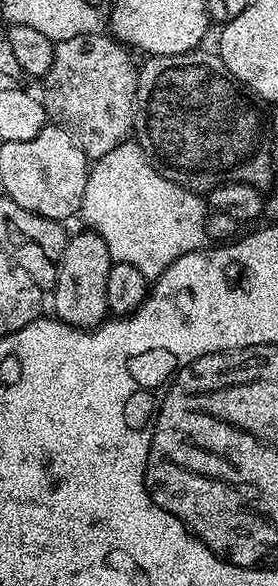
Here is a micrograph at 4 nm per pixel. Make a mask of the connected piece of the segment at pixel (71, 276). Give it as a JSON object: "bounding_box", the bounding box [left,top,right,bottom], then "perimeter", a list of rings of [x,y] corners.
{"bounding_box":[52,229,111,329],"perimeter":[[[82,229],[79,235],[71,234],[67,238],[64,253],[56,260],[57,275],[52,290],[52,296],[54,296],[53,314],[63,323],[79,329],[93,329],[100,326],[110,311],[108,305],[108,273],[110,272],[111,262],[108,245],[104,245],[104,237],[100,237],[97,231]]]}

